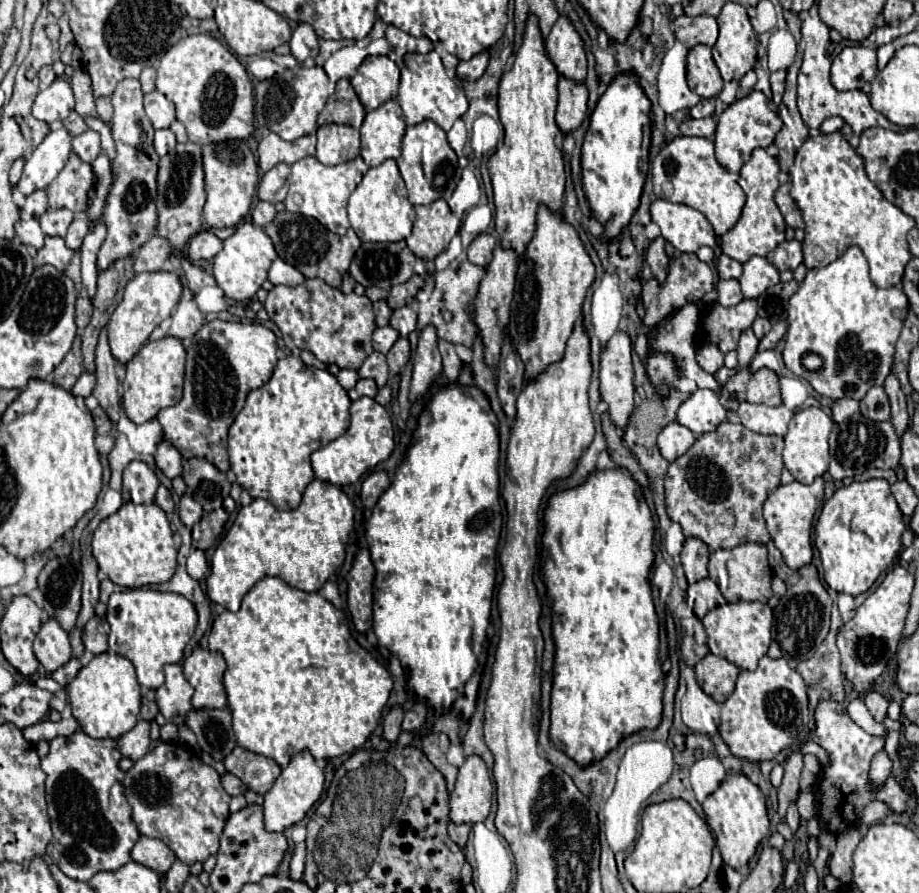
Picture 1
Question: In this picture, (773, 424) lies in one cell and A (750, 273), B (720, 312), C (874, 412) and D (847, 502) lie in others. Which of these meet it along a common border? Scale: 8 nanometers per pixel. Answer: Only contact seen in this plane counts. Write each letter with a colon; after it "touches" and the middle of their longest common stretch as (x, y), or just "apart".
A: apart
B: apart
C: apart
D: apart

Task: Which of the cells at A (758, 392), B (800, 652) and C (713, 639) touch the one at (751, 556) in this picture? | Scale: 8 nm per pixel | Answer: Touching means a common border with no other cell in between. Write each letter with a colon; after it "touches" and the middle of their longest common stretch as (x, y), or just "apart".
A: apart
B: touches (768, 559)
C: touches (747, 600)

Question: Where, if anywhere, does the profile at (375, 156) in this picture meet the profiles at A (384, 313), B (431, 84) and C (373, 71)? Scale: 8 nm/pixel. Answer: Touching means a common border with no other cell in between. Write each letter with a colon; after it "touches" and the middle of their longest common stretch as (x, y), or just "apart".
A: apart
B: touches (402, 112)
C: touches (380, 105)

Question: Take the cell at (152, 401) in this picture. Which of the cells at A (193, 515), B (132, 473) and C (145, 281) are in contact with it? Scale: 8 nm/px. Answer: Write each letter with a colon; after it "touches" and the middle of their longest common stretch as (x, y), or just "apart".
A: apart
B: apart
C: touches (137, 352)

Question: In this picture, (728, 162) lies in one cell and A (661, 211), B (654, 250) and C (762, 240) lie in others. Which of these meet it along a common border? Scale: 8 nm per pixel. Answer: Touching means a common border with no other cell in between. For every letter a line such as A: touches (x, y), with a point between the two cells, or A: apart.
A: apart
B: apart
C: touches (749, 156)

